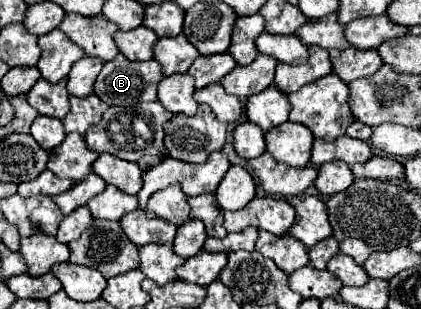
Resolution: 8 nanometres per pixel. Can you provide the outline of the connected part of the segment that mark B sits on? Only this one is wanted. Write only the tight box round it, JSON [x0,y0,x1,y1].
[94,53,162,107]

